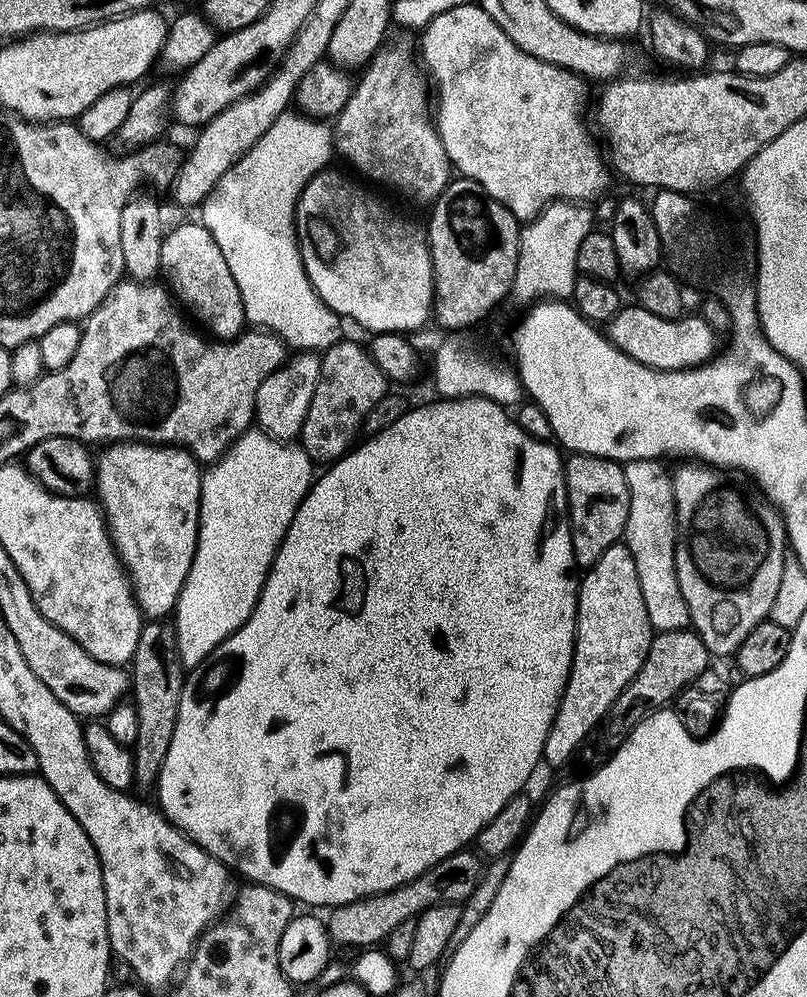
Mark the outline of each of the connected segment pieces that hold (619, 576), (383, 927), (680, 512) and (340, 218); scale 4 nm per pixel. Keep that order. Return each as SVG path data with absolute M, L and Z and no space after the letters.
M621 542L610 546L610 550L606 550L606 554L602 554L602 558L598 558L598 562L594 562L592 568L587 569L583 573L584 581L581 579L578 584L576 593L576 645L572 651L572 669L568 675L568 681L564 687L564 693L560 699L560 705L556 711L554 722L550 726L550 730L546 734L546 742L544 743L543 763L549 764L552 768L560 768L576 751L580 748L580 743L591 734L592 731L597 731L598 725L608 715L610 706L614 706L614 698L618 698L618 694L622 694L622 690L626 690L626 686L634 678L634 674L638 674L638 670L642 666L642 662L646 662L646 654L650 650L650 642L654 635L654 629L650 618L646 614L646 602L642 602L642 586L638 586L638 566L634 566L634 558L630 554L628 545Z
M461 850L454 853L453 856L447 856L442 862L430 866L430 870L418 874L418 878L414 878L394 890L383 892L377 896L367 896L361 900L355 900L349 904L343 904L331 909L326 916L328 939L332 941L333 945L340 947L341 944L344 948L352 947L356 948L355 950L371 949L373 946L383 945L385 938L401 922L421 916L430 906L438 906L439 904L463 905L465 903L464 900L470 899L475 894L476 887L480 884L480 863L482 863L481 857L475 851Z
M684 462L681 465L677 472L673 471L671 473L672 493L676 503L676 581L680 587L682 598L688 607L688 618L691 627L702 638L706 650L713 657L731 657L738 650L738 646L742 646L742 642L746 642L746 634L750 634L750 630L754 630L754 626L758 626L764 620L769 619L771 614L771 607L774 604L774 598L777 597L786 557L784 519L780 512L773 508L759 491L751 490L752 492L747 492L742 485L735 484L728 477L731 475L727 471L699 462Z
M323 170L304 188L300 199L296 204L296 234L300 244L300 260L304 264L306 274L312 283L312 289L320 295L320 300L326 306L330 306L330 310L334 310L342 318L353 320L356 324L361 324L364 328L369 328L369 333L377 332L398 332L401 334L413 334L423 326L434 312L434 293L436 290L435 278L432 276L432 255L428 249L428 241L426 232L423 227L415 228L408 220L403 220L396 212L391 212L386 205L380 204L380 200L376 196L371 196L363 183L355 184L348 176L343 176L340 172L330 172L332 170Z

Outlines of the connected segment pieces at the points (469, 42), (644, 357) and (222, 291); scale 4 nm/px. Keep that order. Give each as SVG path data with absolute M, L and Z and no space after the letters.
M465 2L462 6L454 6L442 14L438 14L424 29L419 33L420 36L420 56L424 59L423 67L428 67L427 75L432 75L431 83L434 85L434 123L438 134L442 138L442 146L448 155L449 165L456 168L461 177L478 182L481 188L493 196L502 206L506 206L514 213L516 219L527 222L536 219L549 204L553 202L588 202L595 196L600 196L608 188L608 183L614 180L613 173L609 165L600 157L600 152L596 149L596 144L592 141L592 136L588 133L588 128L584 125L584 99L588 96L589 85L574 72L569 72L566 68L559 68L553 64L542 62L526 50L522 50L515 42L508 37L508 33L482 10L479 3Z
M639 306L631 307L621 307L620 313L608 321L606 335L615 348L639 364L655 368L658 372L677 372L683 368L698 368L717 355L717 333L698 314L685 314L678 320L667 320L658 318L658 314L650 314L650 310L642 310Z
M193 222L167 229L161 242L160 272L163 278L165 276L168 279L166 284L171 295L189 313L192 311L212 331L211 335L215 339L232 340L245 331L242 294L227 265L221 241L214 239L203 224Z

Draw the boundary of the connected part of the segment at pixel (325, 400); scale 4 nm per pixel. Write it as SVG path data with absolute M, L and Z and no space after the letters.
M348 338L341 339L340 343L323 353L318 386L314 390L310 410L306 410L306 418L302 422L302 430L298 437L299 445L304 448L313 462L339 460L357 443L358 437L356 435L361 435L364 419L370 414L370 410L374 410L374 406L386 395L389 388L389 380L382 374L382 370L378 370L378 366L374 366L374 358L369 354L367 347L363 343L355 344Z

